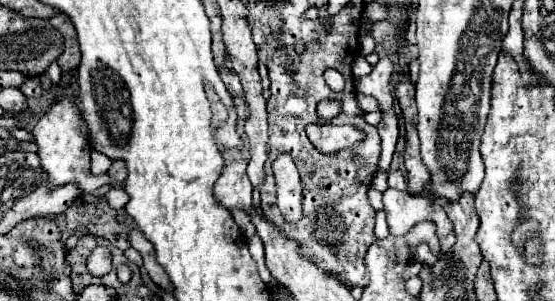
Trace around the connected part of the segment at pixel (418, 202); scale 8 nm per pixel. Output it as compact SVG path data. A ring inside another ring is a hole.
M389 187L383 193L383 204L391 235L405 235L407 229L419 221L433 221L439 237L445 237L453 231L453 225L441 203L431 201L425 193L411 195L409 191Z

